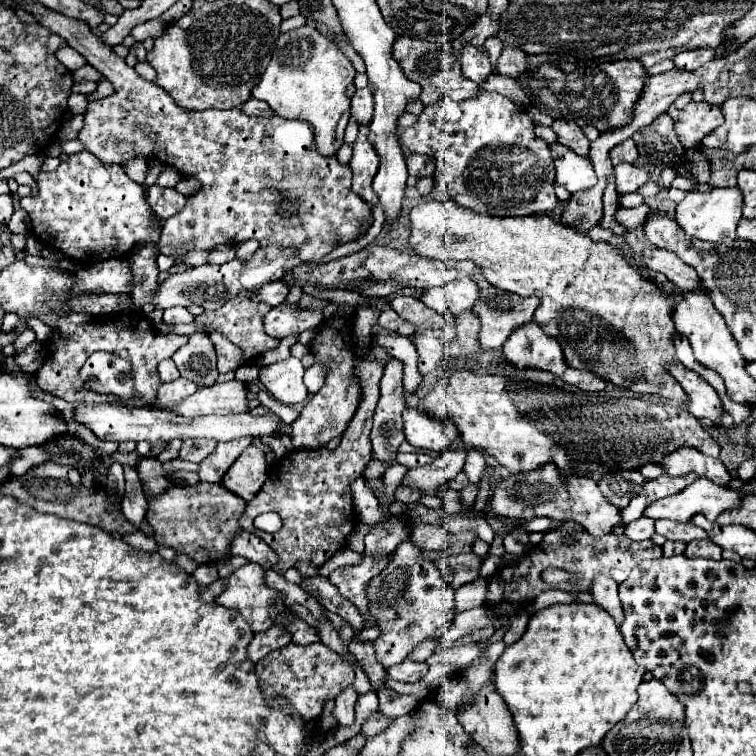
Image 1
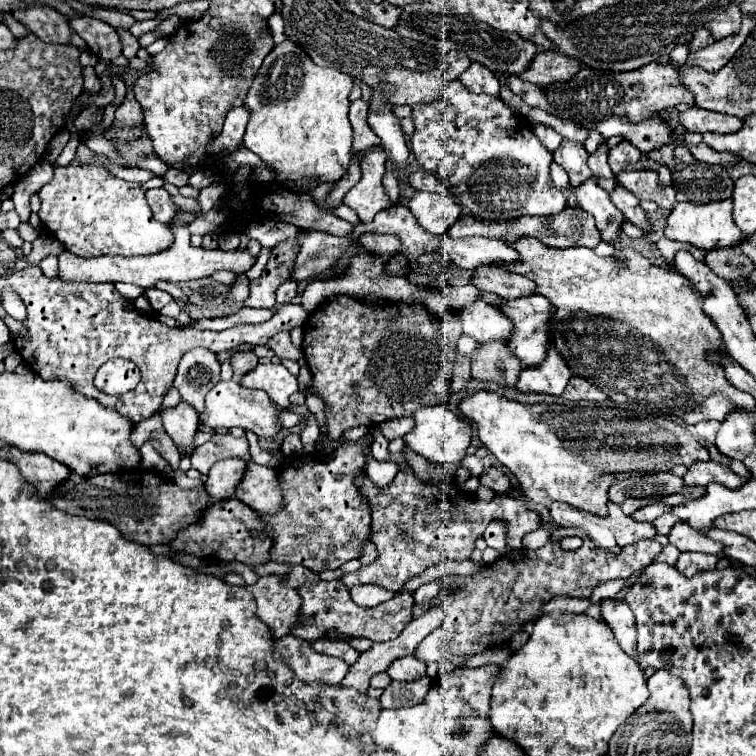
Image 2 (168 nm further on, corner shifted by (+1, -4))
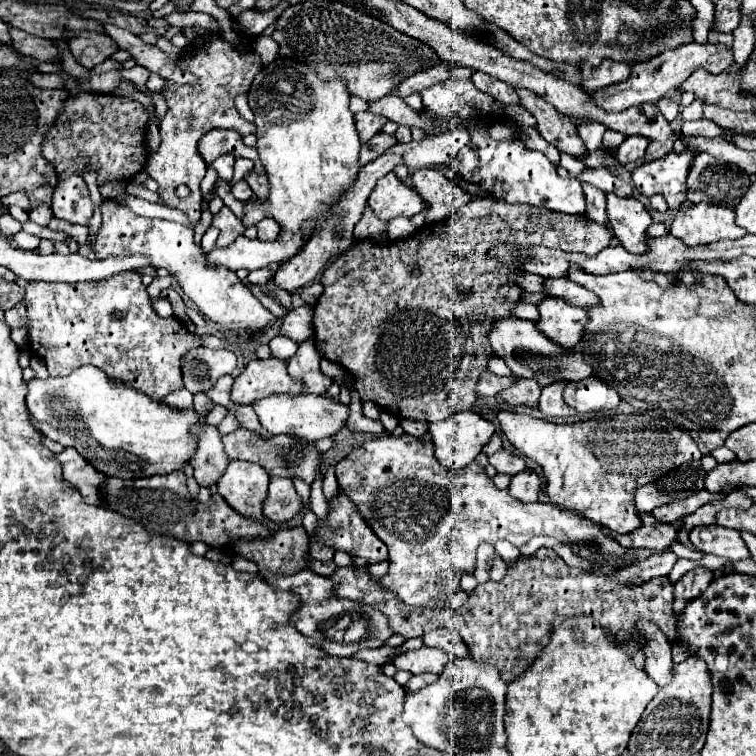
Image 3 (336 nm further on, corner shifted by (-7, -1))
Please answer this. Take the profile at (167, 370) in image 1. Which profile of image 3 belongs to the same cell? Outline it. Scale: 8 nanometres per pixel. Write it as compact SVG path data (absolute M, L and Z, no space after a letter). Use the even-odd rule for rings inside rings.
M179 389L175 393L169 393L165 397L165 403L171 407L177 407L177 409L187 409L193 405L193 393L189 393L187 389Z

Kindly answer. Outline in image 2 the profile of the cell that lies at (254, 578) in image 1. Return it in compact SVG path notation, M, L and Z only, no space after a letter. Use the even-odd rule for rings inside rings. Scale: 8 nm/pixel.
M261 576L247 590L257 602L257 618L269 626L273 638L289 634L301 606L297 590L285 588L279 576Z

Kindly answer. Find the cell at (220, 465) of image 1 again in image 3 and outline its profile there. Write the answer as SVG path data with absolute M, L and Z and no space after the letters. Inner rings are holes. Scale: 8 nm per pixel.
M231 461L225 477L217 483L217 491L239 515L263 521L263 501L267 497L269 479L261 465Z

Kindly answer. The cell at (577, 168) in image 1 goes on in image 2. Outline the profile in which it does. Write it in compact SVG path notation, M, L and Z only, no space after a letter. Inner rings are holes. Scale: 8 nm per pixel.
M593 178L577 184L573 188L573 194L577 204L595 218L603 240L617 240L623 216L621 210L611 204L609 194Z

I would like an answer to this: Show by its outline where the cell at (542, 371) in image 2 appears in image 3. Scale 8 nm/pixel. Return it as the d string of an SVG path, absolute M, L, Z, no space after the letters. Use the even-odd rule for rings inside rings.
M557 381L541 389L539 411L545 417L569 417L569 407L563 401L563 387L565 381Z

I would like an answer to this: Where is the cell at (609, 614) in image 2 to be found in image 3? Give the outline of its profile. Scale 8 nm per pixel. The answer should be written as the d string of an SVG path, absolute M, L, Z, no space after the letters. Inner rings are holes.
M641 619L639 625L637 625L637 629L647 637L647 645L645 645L645 649L643 649L643 653L645 653L645 657L647 657L647 661L645 661L645 673L647 673L659 687L663 687L663 685L667 685L667 683L673 679L671 643L665 639L665 635L661 633L661 629L657 629L657 625L653 625L653 623L647 621L647 619Z

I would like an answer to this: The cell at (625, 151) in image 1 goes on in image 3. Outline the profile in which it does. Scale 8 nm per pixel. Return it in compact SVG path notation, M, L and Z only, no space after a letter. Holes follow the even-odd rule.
M631 135L627 137L619 147L617 147L617 161L621 165L625 163L631 163L631 161L637 161L645 155L645 149L649 145L649 139L647 137L641 137L641 135Z

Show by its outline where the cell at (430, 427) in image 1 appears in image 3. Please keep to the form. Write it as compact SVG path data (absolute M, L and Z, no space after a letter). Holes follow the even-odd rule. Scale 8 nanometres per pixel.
M461 411L445 421L429 423L429 433L433 435L435 457L451 471L459 471L459 469L465 469L481 453L481 449L489 443L491 435L495 433L495 425L475 411Z

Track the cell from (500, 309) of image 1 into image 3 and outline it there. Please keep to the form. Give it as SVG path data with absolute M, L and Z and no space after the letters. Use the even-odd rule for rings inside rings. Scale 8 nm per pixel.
M547 297L545 301L539 303L539 311L541 311L541 319L537 327L551 341L559 343L565 349L571 349L583 339L589 323L587 309L571 307L559 297Z

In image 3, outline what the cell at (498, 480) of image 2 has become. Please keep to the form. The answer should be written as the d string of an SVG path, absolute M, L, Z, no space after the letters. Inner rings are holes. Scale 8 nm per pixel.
M523 471L517 473L509 485L509 493L521 501L537 501L537 495L541 491L541 479L535 471Z

